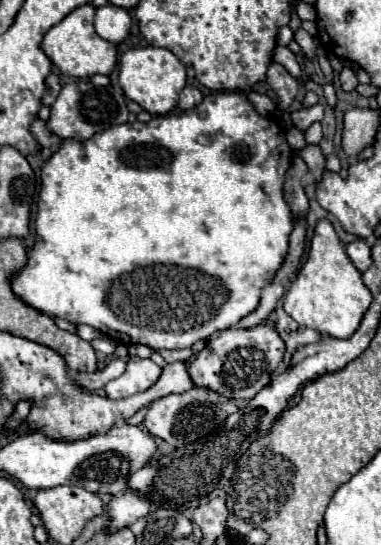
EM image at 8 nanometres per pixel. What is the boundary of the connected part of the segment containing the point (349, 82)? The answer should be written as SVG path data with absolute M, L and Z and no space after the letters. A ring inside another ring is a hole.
M344 68L344 70L340 72L340 88L346 90L346 92L350 92L350 90L354 90L356 86L358 86L356 74L354 74L350 68Z

